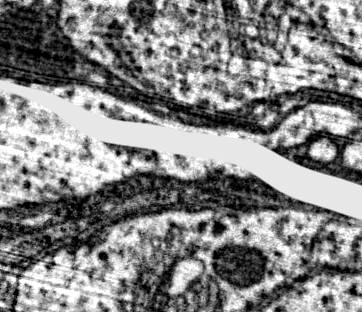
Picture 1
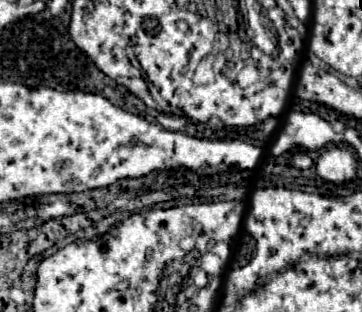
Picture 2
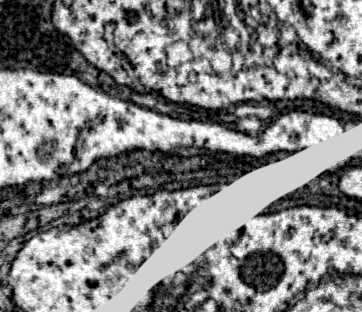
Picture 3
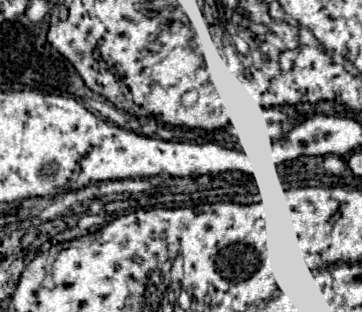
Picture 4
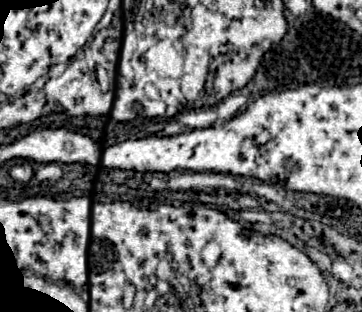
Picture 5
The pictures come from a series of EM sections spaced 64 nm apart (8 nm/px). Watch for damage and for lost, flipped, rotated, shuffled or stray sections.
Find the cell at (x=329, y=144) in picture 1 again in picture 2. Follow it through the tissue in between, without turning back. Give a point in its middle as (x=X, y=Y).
(x=301, y=160)

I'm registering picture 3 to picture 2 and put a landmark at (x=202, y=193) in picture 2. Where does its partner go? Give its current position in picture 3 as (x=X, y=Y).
(x=178, y=175)

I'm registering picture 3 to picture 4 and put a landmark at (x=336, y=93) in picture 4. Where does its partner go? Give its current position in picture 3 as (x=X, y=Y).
(x=314, y=94)

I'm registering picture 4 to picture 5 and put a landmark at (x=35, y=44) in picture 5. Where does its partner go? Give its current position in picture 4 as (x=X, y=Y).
(x=356, y=33)

